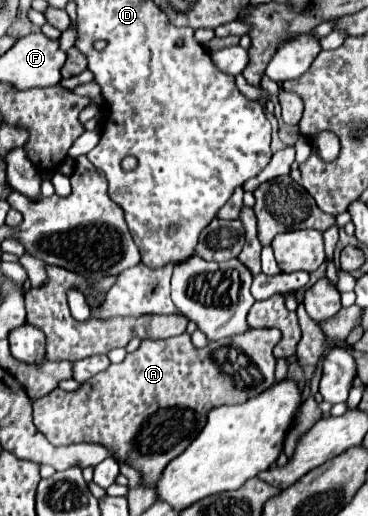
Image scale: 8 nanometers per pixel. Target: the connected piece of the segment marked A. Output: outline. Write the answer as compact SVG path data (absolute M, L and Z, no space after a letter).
M250 328L242 334L214 340L204 348L196 348L190 334L178 334L166 340L142 340L140 348L124 358L120 364L110 364L104 372L98 372L90 380L82 382L78 390L64 392L60 388L38 398L34 402L34 424L54 446L70 444L100 444L108 448L120 464L136 468L146 486L156 484L162 468L184 452L184 448L202 432L206 414L224 404L242 404L274 382L276 360L272 348L280 342L282 332L278 328Z

